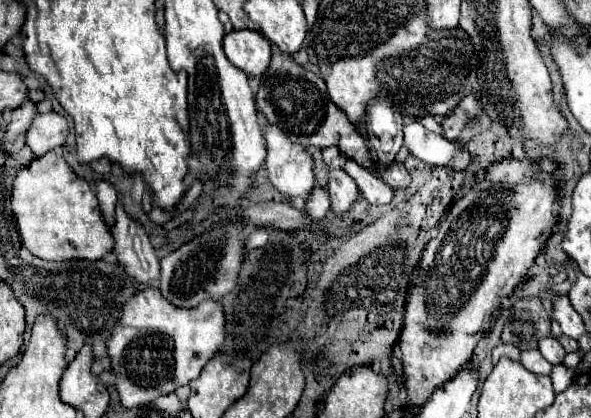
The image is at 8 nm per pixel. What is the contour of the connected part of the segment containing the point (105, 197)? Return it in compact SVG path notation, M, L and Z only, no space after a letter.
M98 182L98 202L106 224L112 228L116 224L116 190L108 182Z

